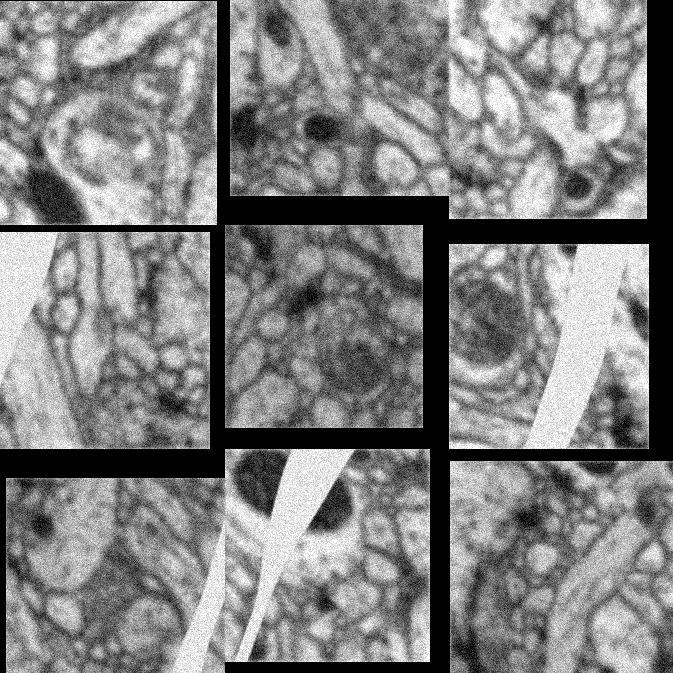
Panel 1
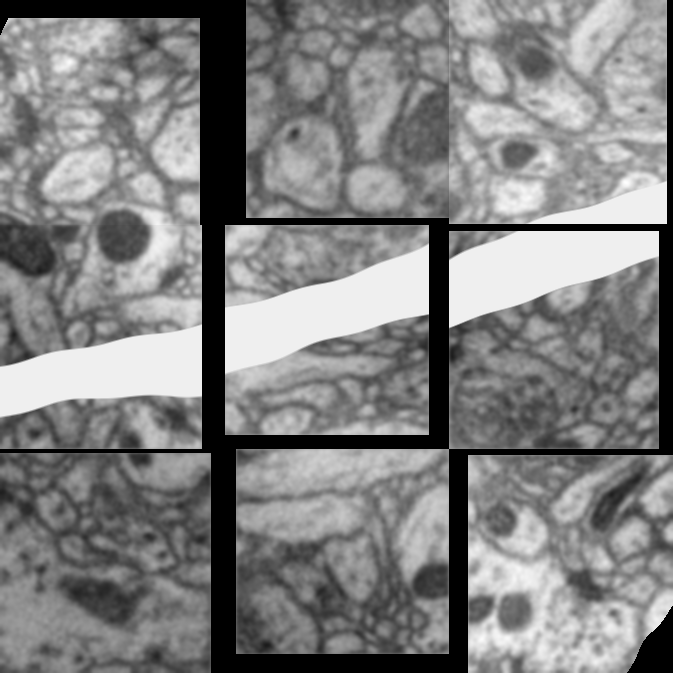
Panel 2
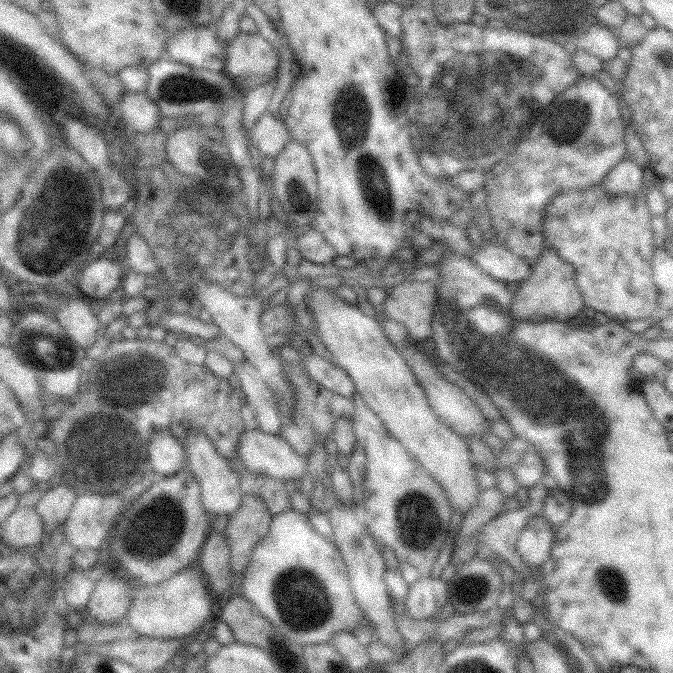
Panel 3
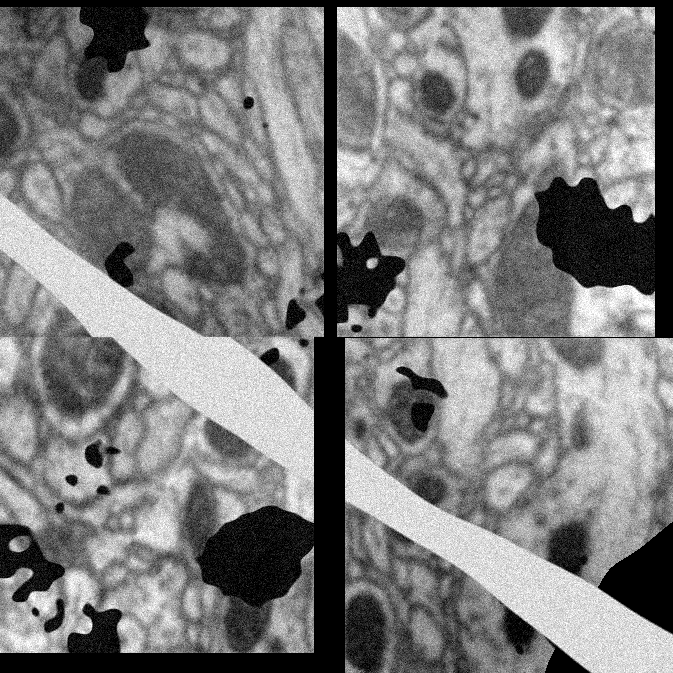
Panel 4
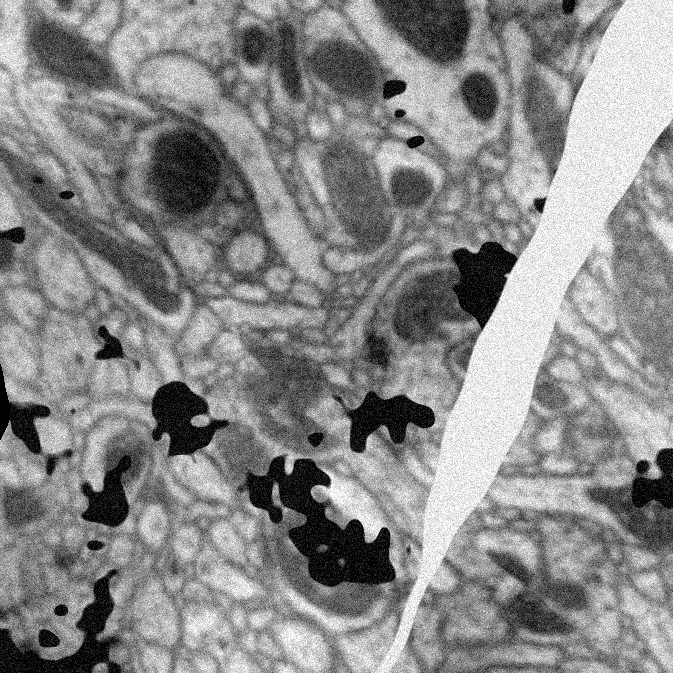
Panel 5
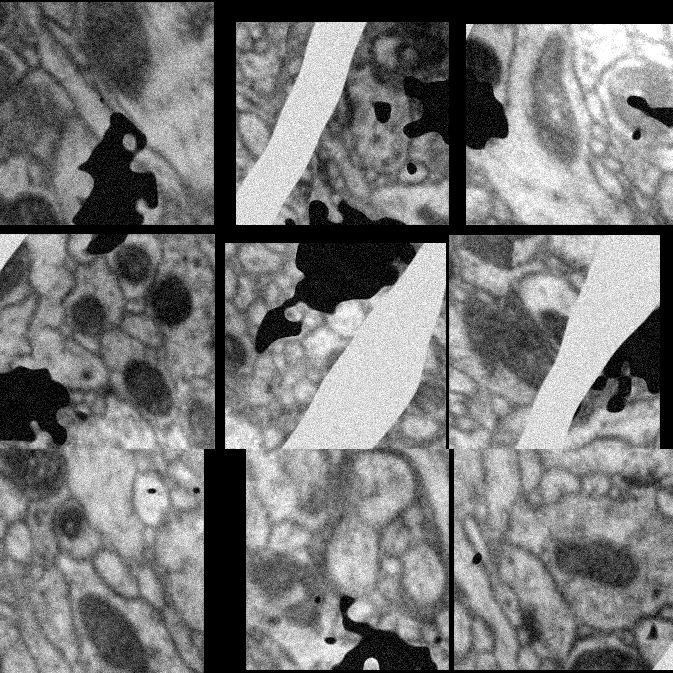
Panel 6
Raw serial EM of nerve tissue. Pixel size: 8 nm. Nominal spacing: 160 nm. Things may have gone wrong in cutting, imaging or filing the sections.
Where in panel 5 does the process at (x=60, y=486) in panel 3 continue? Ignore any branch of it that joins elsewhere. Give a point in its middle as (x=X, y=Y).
(x=223, y=533)

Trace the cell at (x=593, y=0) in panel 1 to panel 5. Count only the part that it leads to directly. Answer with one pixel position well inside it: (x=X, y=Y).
(x=188, y=541)

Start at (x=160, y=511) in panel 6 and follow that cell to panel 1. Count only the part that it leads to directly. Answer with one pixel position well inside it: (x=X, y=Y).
(x=542, y=555)

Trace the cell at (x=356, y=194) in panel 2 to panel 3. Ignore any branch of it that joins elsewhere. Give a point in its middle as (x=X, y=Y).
(x=166, y=454)

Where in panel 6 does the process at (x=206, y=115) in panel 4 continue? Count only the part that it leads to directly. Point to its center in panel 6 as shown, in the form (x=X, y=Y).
(x=396, y=624)

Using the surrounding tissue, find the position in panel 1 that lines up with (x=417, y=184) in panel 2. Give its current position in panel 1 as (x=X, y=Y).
(x=505, y=103)

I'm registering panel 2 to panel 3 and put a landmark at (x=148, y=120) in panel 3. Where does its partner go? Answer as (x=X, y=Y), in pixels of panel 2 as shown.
(x=618, y=430)

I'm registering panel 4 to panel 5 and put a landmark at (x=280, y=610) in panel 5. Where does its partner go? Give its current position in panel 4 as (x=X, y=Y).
(x=9, y=391)

